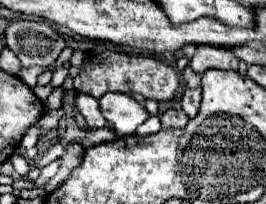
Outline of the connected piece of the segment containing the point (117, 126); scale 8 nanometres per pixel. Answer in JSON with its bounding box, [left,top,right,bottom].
[98,92,150,136]

